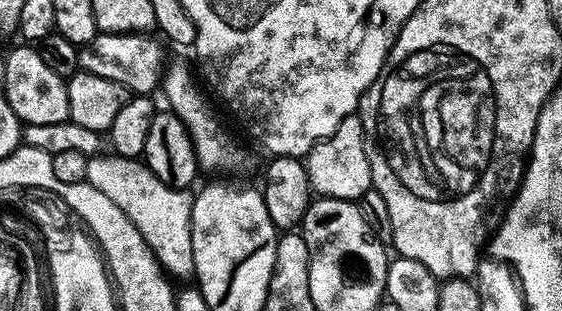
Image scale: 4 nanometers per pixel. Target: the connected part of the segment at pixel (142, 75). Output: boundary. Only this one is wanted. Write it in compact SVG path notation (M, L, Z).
M102 32L91 42L80 45L77 53L80 71L119 82L133 94L153 94L156 88L158 91L162 87L167 63L165 64L165 52L161 49L162 41L152 40L151 37L149 34L132 32Z

